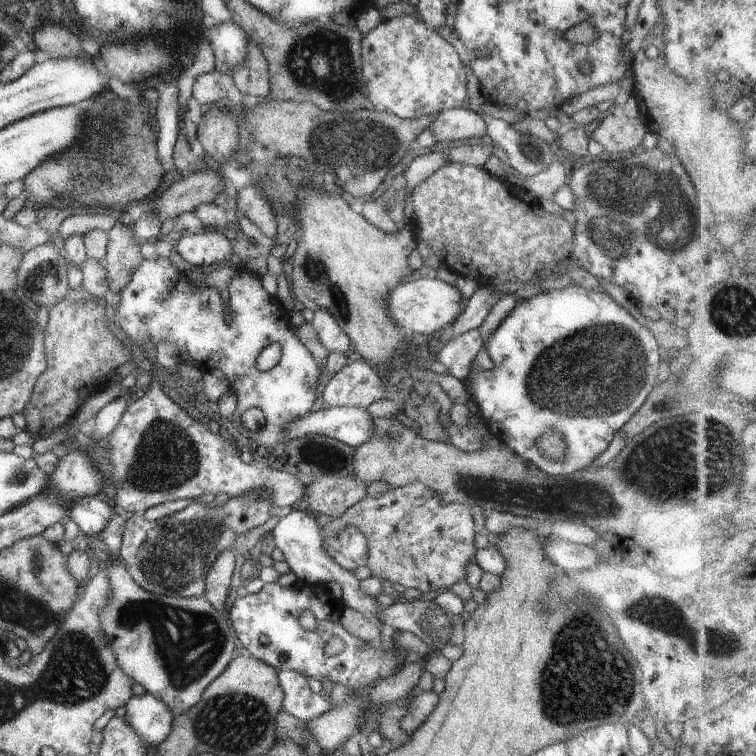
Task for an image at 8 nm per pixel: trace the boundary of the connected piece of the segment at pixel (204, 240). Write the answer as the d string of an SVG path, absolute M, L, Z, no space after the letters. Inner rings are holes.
M206 230L181 237L174 249L186 262L199 269L227 264L233 253L233 243L221 232Z

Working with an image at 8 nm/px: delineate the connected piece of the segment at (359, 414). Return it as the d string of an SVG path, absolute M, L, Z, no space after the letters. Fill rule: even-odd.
M358 406L322 408L286 424L284 430L288 430L286 438L322 434L357 448L374 436L374 417Z

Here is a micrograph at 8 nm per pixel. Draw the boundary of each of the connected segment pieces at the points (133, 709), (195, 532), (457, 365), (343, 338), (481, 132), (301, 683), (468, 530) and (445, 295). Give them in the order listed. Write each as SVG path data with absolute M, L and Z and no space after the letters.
M152 694L133 695L125 704L126 724L149 746L158 746L172 730L174 714Z
M252 490L236 498L213 499L212 502L197 499L183 510L157 520L147 520L144 518L144 513L136 512L128 517L124 526L120 557L124 560L134 582L149 593L158 596L200 598L205 593L206 575L220 552L228 549L234 550L237 536L256 526L262 526L271 518L275 509L268 492Z
M480 329L468 330L454 340L446 342L440 352L436 354L436 361L448 368L448 375L456 376L465 381L472 367L472 360L482 350L484 339Z
M320 308L313 313L313 319L310 322L326 350L347 355L351 340L345 332L342 332L342 328L336 324L336 320L332 318L330 312Z
M464 107L438 113L429 126L436 142L480 138L487 134L486 128L486 122L479 114Z
M279 671L278 677L285 694L281 710L286 714L310 722L333 708L327 696L312 692L310 681L313 678L296 671Z
M419 482L392 487L377 497L366 496L346 512L321 526L322 538L336 536L340 528L354 526L368 540L368 570L402 586L416 587L422 592L451 588L466 578L466 564L475 558L476 524L471 506L457 502L446 504L441 495Z
M429 276L419 279L410 278L398 284L386 298L386 308L390 318L398 328L407 334L438 334L447 324L454 322L464 312L464 299L460 290L442 279Z

